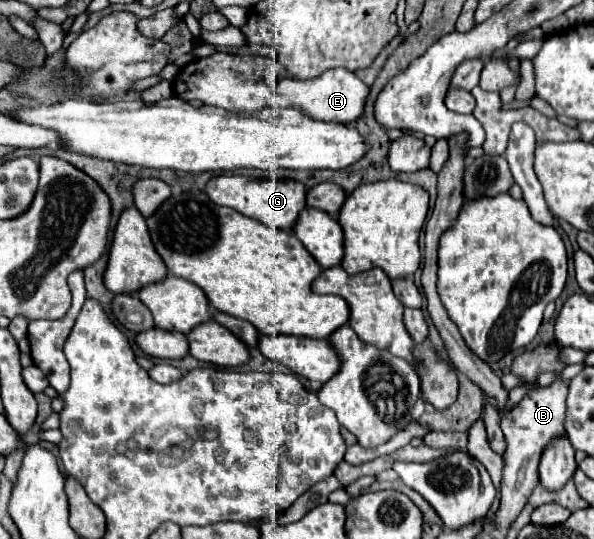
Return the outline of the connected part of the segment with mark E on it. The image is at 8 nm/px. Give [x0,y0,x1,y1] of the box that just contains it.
[285,68,371,124]

